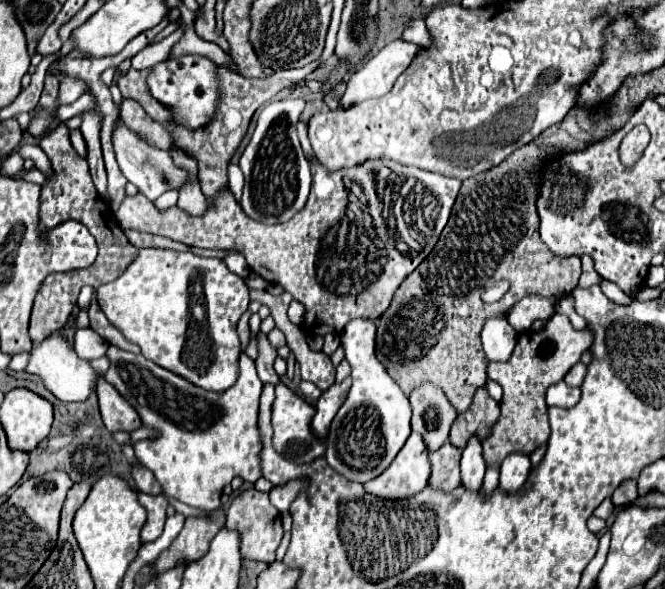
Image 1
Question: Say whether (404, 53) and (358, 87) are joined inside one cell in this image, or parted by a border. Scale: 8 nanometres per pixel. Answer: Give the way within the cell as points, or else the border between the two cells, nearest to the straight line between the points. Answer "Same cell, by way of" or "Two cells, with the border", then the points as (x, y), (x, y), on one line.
Same cell, by way of (379, 67)

